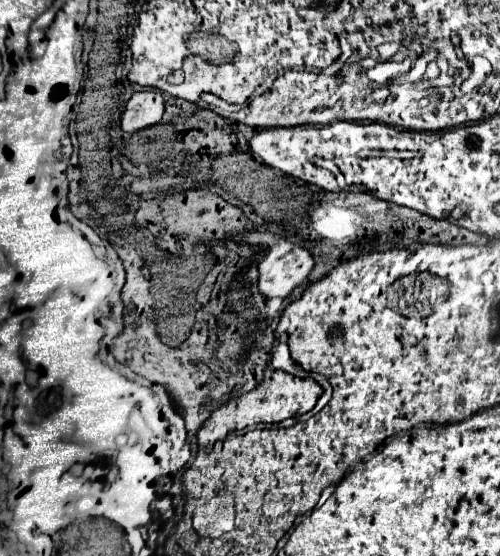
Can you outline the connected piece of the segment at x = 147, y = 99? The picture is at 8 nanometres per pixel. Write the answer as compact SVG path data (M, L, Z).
M142 90L132 94L126 102L126 110L120 120L124 132L136 132L154 124L160 124L164 116L164 100L158 90Z

